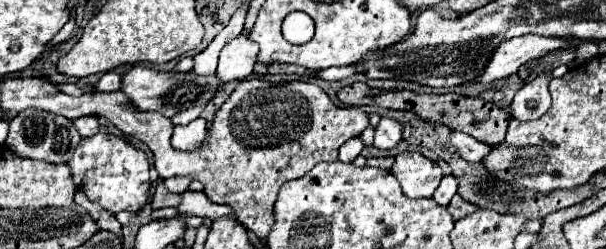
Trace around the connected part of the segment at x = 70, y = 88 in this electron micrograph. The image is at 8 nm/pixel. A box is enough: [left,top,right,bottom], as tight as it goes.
[56,83,95,96]

